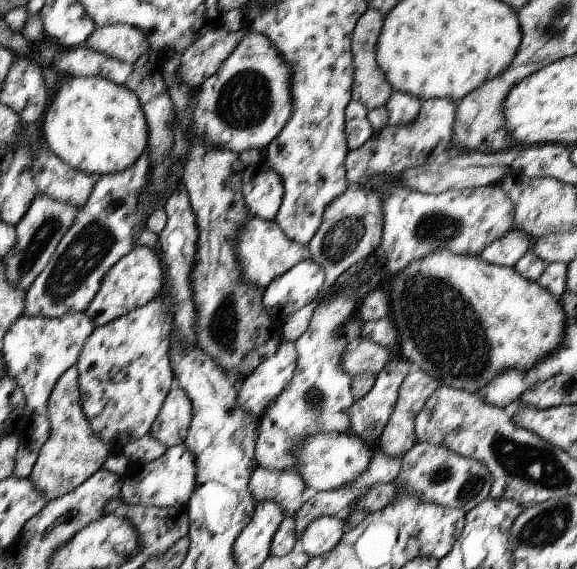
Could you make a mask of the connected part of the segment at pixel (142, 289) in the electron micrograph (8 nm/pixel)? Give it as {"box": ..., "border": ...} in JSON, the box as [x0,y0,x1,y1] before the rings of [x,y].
{"box":[86,246,166,328],"border":[[[137,246],[131,250],[131,254],[126,256],[127,258],[123,258],[123,262],[119,262],[119,266],[113,266],[105,274],[97,296],[93,298],[91,305],[87,308],[86,312],[93,318],[96,328],[105,326],[105,324],[115,321],[115,318],[123,317],[125,314],[130,314],[133,310],[145,306],[147,302],[154,300],[164,288],[166,282],[166,275],[163,274],[164,264],[162,256],[157,254],[157,250],[151,250],[149,246]]]}

